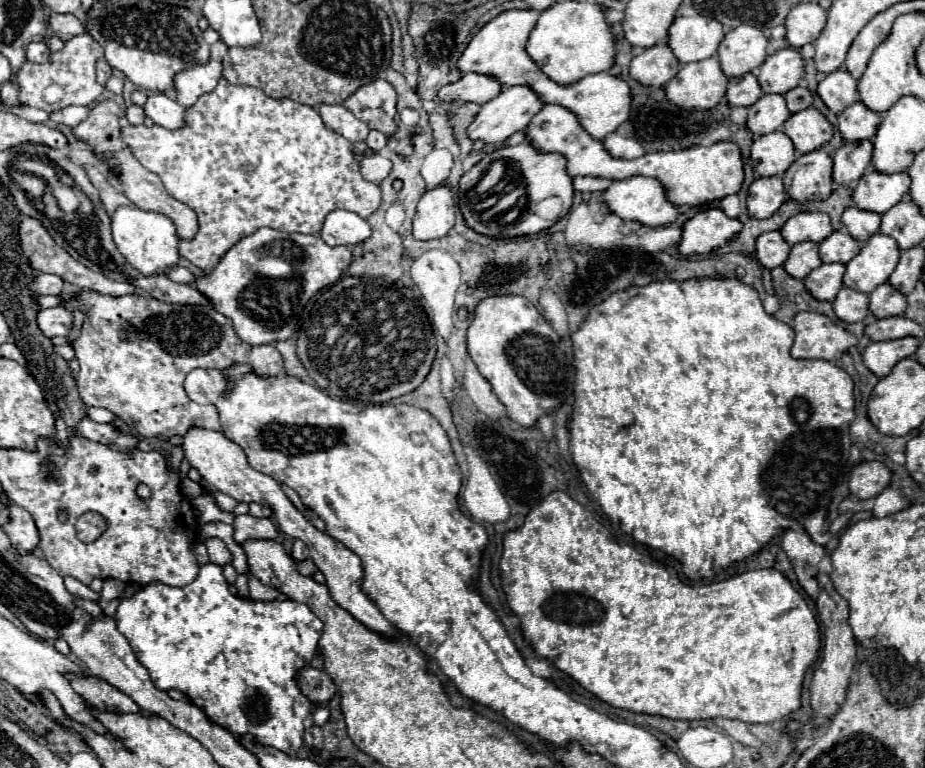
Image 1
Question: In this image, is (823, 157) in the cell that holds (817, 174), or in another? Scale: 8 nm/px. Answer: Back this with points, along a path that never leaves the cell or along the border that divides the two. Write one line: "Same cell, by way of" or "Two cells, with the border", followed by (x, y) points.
Same cell, by way of (819, 166)

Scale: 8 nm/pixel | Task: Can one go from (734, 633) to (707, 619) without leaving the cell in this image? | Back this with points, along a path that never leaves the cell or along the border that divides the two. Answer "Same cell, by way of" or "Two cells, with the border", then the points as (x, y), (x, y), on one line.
Same cell, by way of (734, 610), (712, 614)

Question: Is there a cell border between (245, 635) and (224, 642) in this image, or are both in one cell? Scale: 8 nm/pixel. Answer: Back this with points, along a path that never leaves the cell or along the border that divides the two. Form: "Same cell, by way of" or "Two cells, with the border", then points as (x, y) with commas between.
Same cell, by way of (234, 641)

